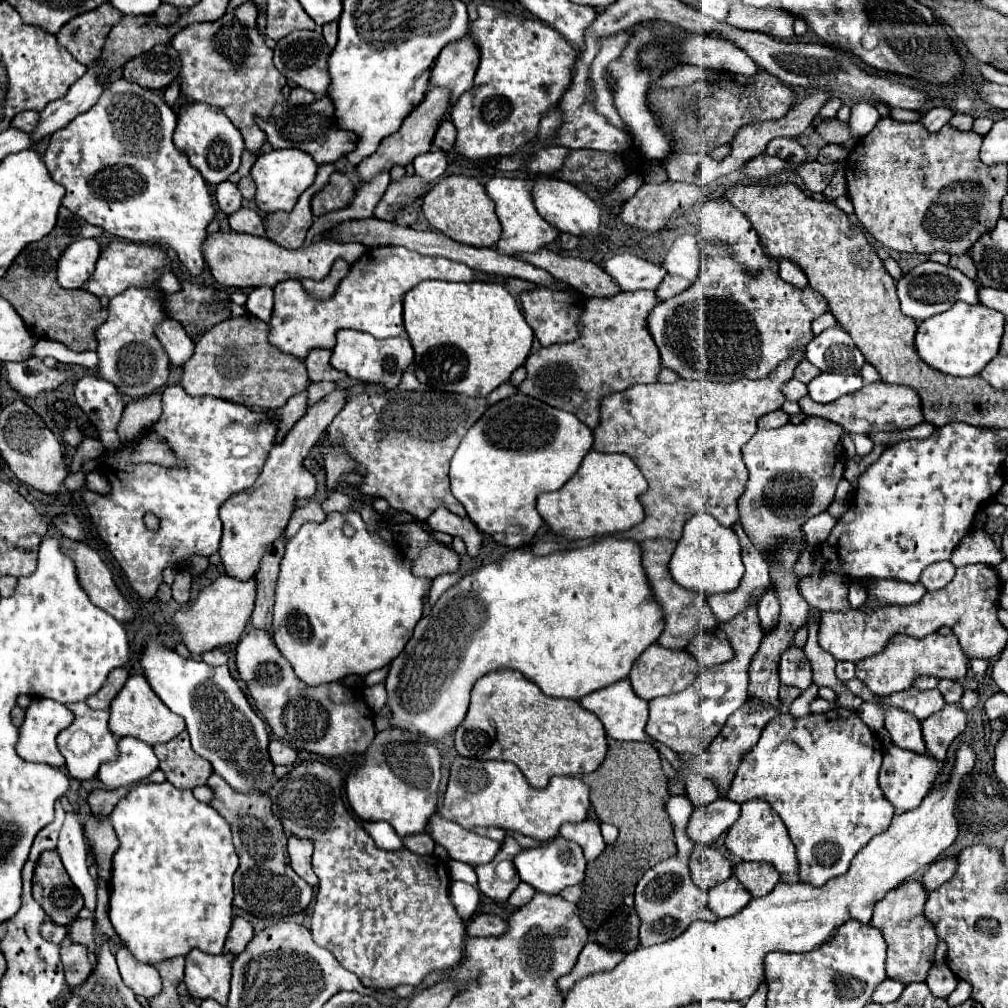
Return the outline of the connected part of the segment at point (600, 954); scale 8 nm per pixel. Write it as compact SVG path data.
M587 943L575 963L575 967L571 969L571 973L563 975L557 981L557 989L559 993L567 993L579 979L589 977L593 973L601 973L601 971L611 971L625 955L623 953L611 953L603 947L599 947L597 943Z

